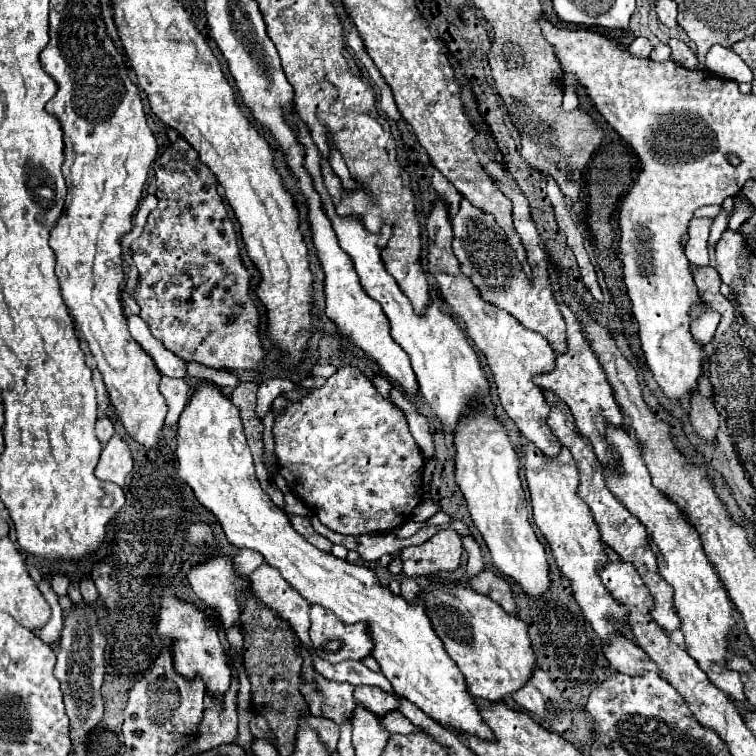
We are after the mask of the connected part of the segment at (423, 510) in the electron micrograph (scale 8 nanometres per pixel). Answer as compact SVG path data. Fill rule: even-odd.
M422 500L412 512L412 520L424 522L440 510L440 506L433 500Z

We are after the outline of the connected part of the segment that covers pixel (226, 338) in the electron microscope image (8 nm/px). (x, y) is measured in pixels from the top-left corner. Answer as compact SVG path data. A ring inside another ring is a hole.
M178 139L176 143L172 143L156 161L154 161L154 171L156 171L156 183L158 183L158 207L150 213L150 219L146 223L146 231L144 235L132 243L132 259L138 267L140 273L140 283L134 287L134 299L140 305L140 317L148 323L150 333L162 341L162 345L172 351L174 355L178 355L184 361L194 361L212 369L232 369L232 371L240 371L240 369L250 369L252 363L262 361L264 357L264 349L260 347L260 337L258 337L258 307L254 305L254 301L250 301L250 275L244 269L242 261L240 261L240 249L238 249L238 235L234 229L232 219L228 217L228 209L222 201L222 197L218 195L218 181L212 175L212 171L208 167L204 167L198 159L198 153L184 141Z

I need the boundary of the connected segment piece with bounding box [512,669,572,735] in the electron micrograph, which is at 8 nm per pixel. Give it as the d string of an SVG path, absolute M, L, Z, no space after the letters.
M536 669L532 679L522 687L522 691L518 689L512 697L522 709L546 721L550 731L562 735L568 729L572 729L570 703L568 699L562 697L558 687L552 683L552 679L542 669Z

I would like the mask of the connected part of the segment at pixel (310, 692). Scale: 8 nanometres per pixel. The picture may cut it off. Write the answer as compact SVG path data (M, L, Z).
M319 673L314 677L312 685L302 677L301 679L300 691L308 701L310 713L314 717L326 717L340 725L342 719L346 719L346 715L352 715L354 687L350 683L332 683L326 681Z

